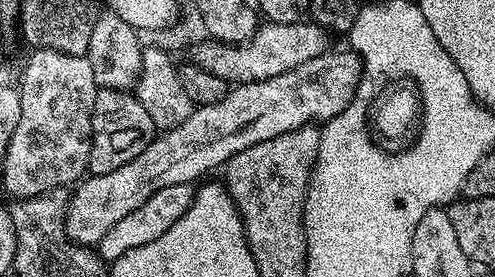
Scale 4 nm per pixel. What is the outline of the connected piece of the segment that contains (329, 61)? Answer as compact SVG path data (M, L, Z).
M345 49L316 56L292 68L292 72L280 72L280 76L268 80L235 85L227 89L224 100L197 107L184 124L161 131L148 148L144 148L140 156L128 160L128 164L120 164L120 168L112 172L83 177L73 191L75 194L68 198L67 239L79 246L93 247L102 241L112 224L140 208L140 204L144 204L148 196L160 192L160 188L197 183L213 175L210 173L217 166L218 169L225 167L236 152L252 148L252 144L272 140L301 126L341 119L355 101L363 81L361 58L353 49Z

